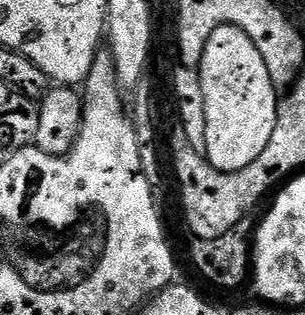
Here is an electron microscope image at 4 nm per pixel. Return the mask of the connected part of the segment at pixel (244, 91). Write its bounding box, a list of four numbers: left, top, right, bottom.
[199,25,279,171]

